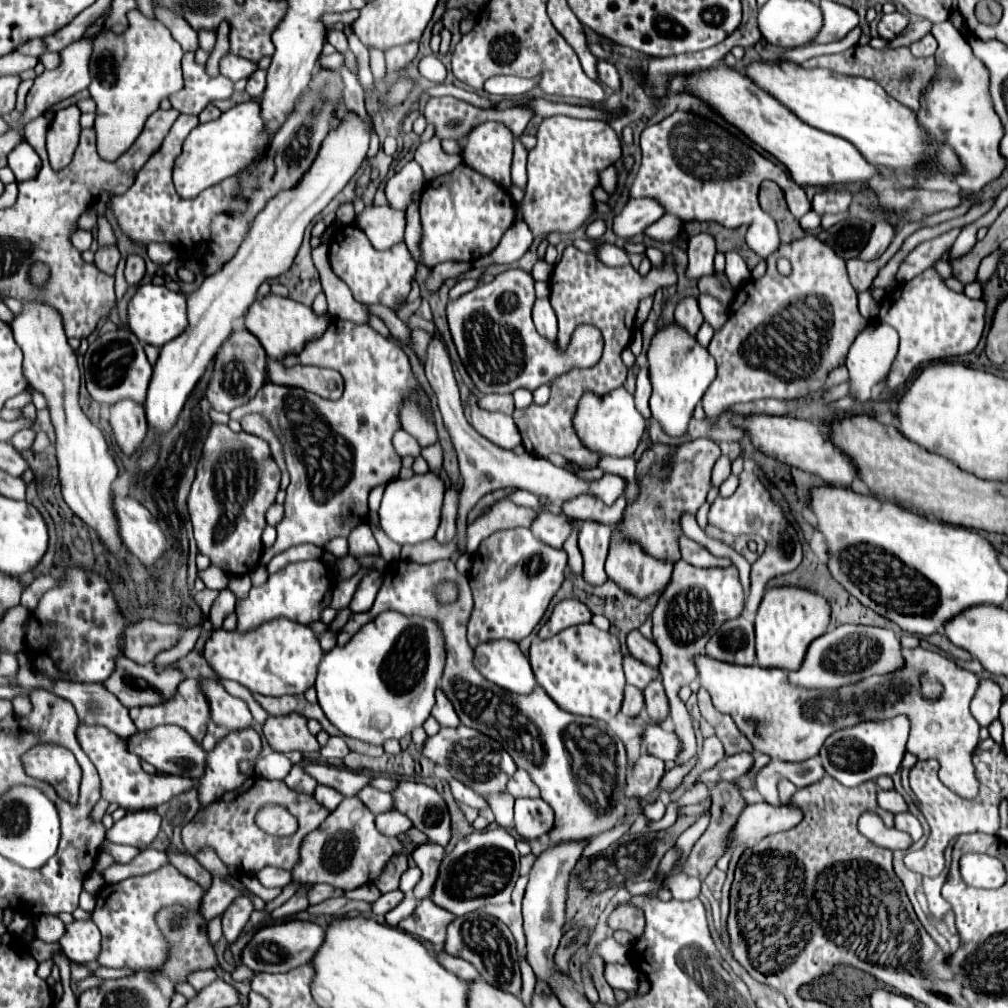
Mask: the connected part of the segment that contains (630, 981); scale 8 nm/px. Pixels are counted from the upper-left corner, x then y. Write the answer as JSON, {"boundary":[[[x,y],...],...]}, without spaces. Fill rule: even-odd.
{"boundary":[[[606,963],[604,965],[604,979],[608,981],[608,985],[612,989],[624,989],[628,991],[630,995],[634,995],[636,987],[638,987],[638,975],[636,975],[636,969],[626,963],[626,965],[620,965],[620,963]]]}

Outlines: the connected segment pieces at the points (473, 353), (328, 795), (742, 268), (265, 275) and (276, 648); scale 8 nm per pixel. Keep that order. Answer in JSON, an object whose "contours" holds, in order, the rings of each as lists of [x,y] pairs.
{"contours":[[[[508,269],[490,283],[482,283],[470,293],[448,301],[446,317],[452,339],[468,375],[482,393],[512,393],[520,387],[534,391],[572,367],[598,363],[602,355],[602,335],[598,329],[580,325],[562,353],[554,343],[538,335],[532,321],[534,299],[534,277],[524,269]]],[[[318,785],[316,791],[314,791],[314,797],[316,797],[318,803],[326,805],[326,809],[330,809],[330,811],[336,809],[340,805],[340,801],[344,799],[342,793],[338,793],[338,791],[334,791],[334,789],[326,787],[326,785]]],[[[728,251],[726,253],[726,275],[728,275],[730,283],[736,289],[742,287],[750,279],[750,271],[748,271],[744,259],[736,251]]],[[[346,111],[338,125],[324,137],[314,163],[302,175],[298,185],[280,191],[256,215],[254,225],[240,245],[238,255],[228,261],[218,273],[204,279],[204,283],[196,291],[186,293],[188,327],[182,335],[160,349],[158,363],[154,365],[154,377],[148,387],[144,409],[152,431],[164,435],[166,431],[170,431],[170,427],[174,427],[174,423],[178,421],[178,413],[186,403],[186,397],[204,375],[220,345],[230,335],[234,321],[238,321],[254,303],[260,283],[274,279],[290,269],[310,221],[344,189],[344,185],[356,175],[362,161],[366,159],[372,131],[372,119],[366,121],[354,111]]],[[[278,619],[266,621],[250,631],[214,629],[204,645],[204,659],[222,679],[232,679],[260,695],[304,695],[316,681],[322,649],[308,625]]]]}

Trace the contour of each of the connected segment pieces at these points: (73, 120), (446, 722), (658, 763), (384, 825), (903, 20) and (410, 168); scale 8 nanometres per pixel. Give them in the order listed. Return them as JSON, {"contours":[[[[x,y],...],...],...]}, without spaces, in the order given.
{"contours":[[[[76,105],[56,111],[54,119],[50,121],[48,155],[54,171],[62,171],[72,161],[74,149],[78,145],[78,135],[80,135],[78,121],[80,121],[80,109]]],[[[436,689],[436,705],[432,709],[432,715],[438,719],[438,723],[442,727],[458,727],[460,725],[460,719],[442,689]]],[[[642,753],[636,761],[634,769],[628,773],[628,787],[626,797],[648,797],[660,783],[664,775],[664,761],[650,757],[648,753]]],[[[390,811],[376,817],[376,827],[386,837],[398,837],[400,833],[406,833],[412,827],[412,821],[398,811]]],[[[896,11],[896,13],[892,13],[892,15],[884,15],[884,17],[880,19],[880,23],[878,23],[880,37],[884,37],[884,39],[888,39],[888,41],[890,41],[890,39],[896,39],[896,37],[902,33],[902,29],[908,27],[908,23],[910,23],[910,19],[908,19],[906,13]]],[[[416,161],[406,163],[386,185],[386,197],[390,207],[406,209],[414,197],[414,193],[422,191],[424,187],[424,173]]]]}

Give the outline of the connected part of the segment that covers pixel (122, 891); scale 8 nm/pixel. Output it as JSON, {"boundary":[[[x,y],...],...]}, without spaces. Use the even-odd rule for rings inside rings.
{"boundary":[[[172,865],[160,867],[158,871],[146,875],[130,877],[116,885],[104,885],[96,893],[96,909],[92,913],[92,921],[102,933],[102,949],[96,961],[102,967],[156,971],[166,961],[166,941],[162,941],[154,913],[166,905],[184,905],[188,909],[198,909],[202,893],[204,891],[196,881],[184,877]]]}

